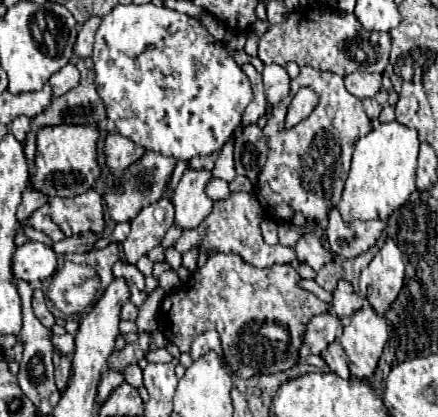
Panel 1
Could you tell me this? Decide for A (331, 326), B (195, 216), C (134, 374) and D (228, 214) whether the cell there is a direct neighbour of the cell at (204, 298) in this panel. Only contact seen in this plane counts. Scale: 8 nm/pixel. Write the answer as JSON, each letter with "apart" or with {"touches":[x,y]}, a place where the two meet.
{"A":{"touches":[309,321]},"B":"apart","C":"apart","D":{"touches":[251,263]}}

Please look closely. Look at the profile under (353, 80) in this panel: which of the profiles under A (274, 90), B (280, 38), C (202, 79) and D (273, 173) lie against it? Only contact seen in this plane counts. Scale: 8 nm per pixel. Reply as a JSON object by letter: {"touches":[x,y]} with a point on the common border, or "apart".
{"A":"apart","B":{"touches":[363,70]},"C":"apart","D":{"touches":[349,91]}}

